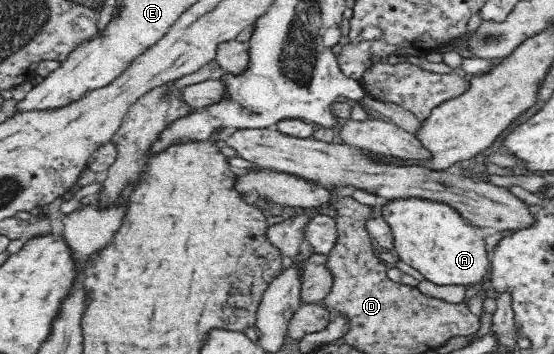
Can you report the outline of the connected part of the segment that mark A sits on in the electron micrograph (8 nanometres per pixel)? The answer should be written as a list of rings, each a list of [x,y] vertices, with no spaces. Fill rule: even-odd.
[[[421,198],[389,200],[381,207],[382,218],[390,225],[394,240],[393,250],[401,261],[411,265],[437,285],[475,285],[483,281],[489,271],[485,240],[477,235],[477,227],[468,223],[457,210],[440,201]]]

